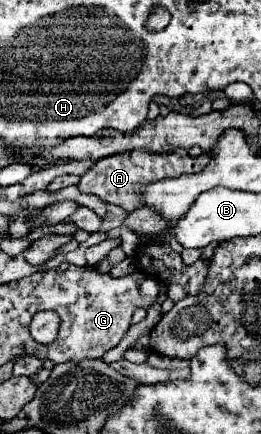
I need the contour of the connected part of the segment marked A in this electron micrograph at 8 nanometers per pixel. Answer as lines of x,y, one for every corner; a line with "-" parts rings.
177,149
173,153
149,153
149,151
127,151
121,155
111,155
105,159
99,159
95,163
93,169
89,169
83,177
81,183
77,185
79,191
83,193
91,193
101,197
107,203
113,203
121,209
125,209
127,213
143,207
141,203
141,187
145,187
145,183
153,183
157,179
169,179
169,177
177,177
177,175
187,175
187,173
197,173
203,171
209,165
209,155
199,155
199,157
189,157
185,149

